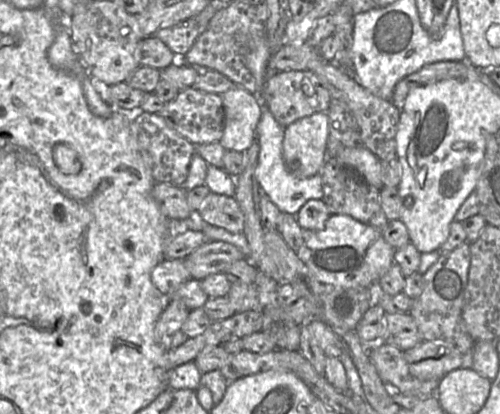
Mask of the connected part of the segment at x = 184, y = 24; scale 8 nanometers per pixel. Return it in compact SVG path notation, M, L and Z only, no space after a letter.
M191 18L158 30L155 37L164 42L178 58L183 58L202 32L199 22Z

